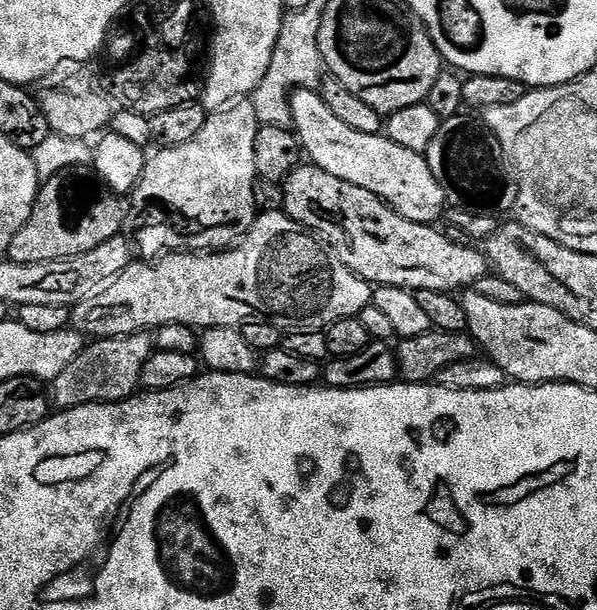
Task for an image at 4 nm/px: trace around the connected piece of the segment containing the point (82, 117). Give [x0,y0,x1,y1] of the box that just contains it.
[35,61,115,140]

